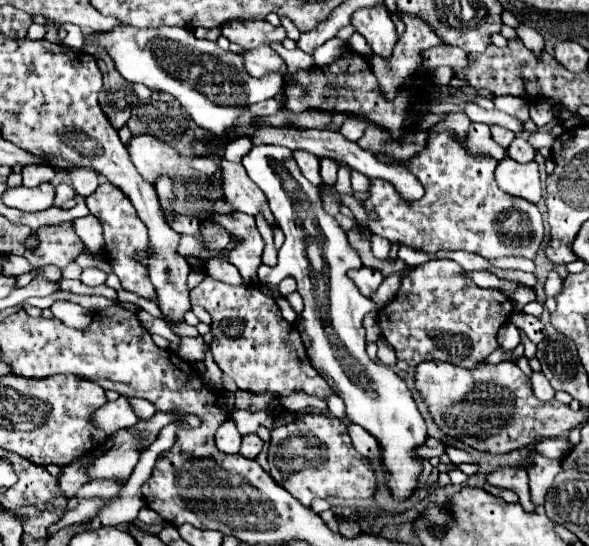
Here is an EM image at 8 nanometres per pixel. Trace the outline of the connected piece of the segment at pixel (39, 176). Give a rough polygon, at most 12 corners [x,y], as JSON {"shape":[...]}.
{"shape":[[26,165],[26,187],[50,183],[56,171],[50,165]]}

